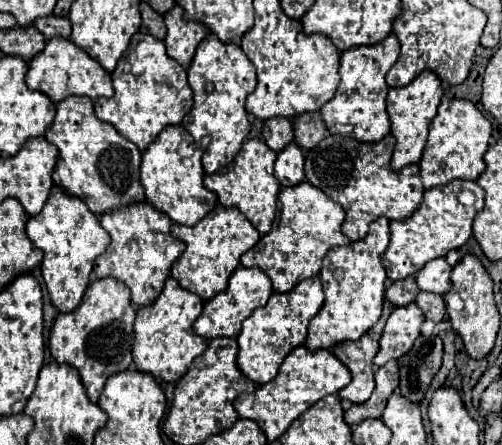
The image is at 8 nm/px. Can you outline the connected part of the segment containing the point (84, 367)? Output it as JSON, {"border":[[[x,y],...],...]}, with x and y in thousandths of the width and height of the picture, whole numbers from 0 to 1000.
{"border":[[[231,625],[187,629],[175,638],[159,688],[143,701],[116,706],[100,742],[100,791],[120,818],[139,818],[159,836],[175,894],[195,903],[207,858],[219,840],[243,836],[263,818],[271,697],[259,679],[255,647]]]}

